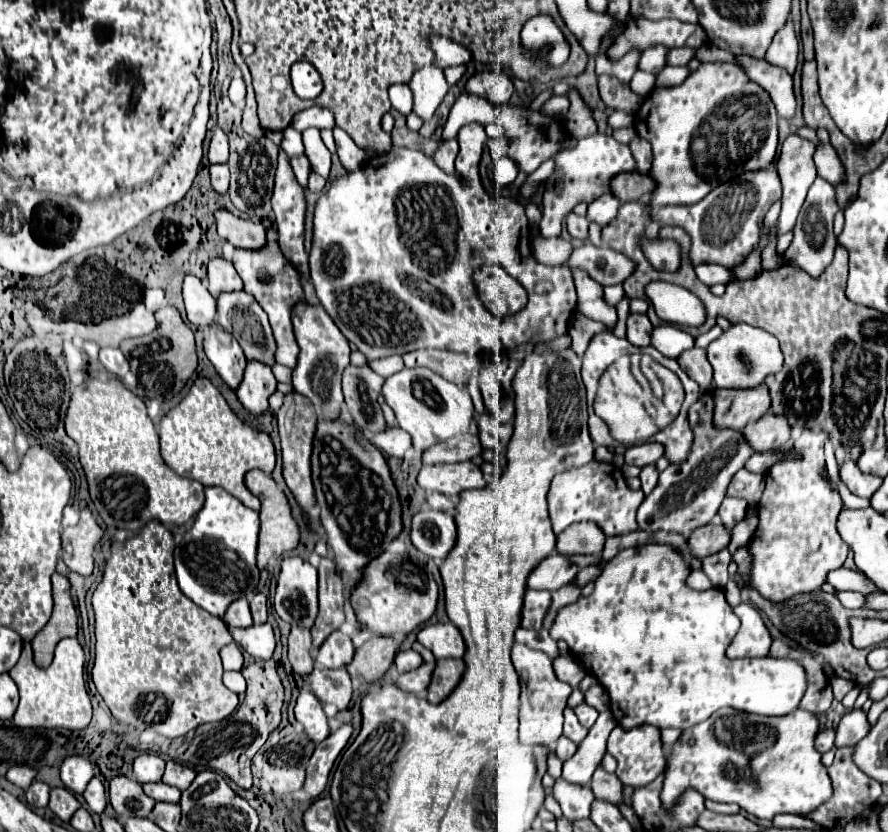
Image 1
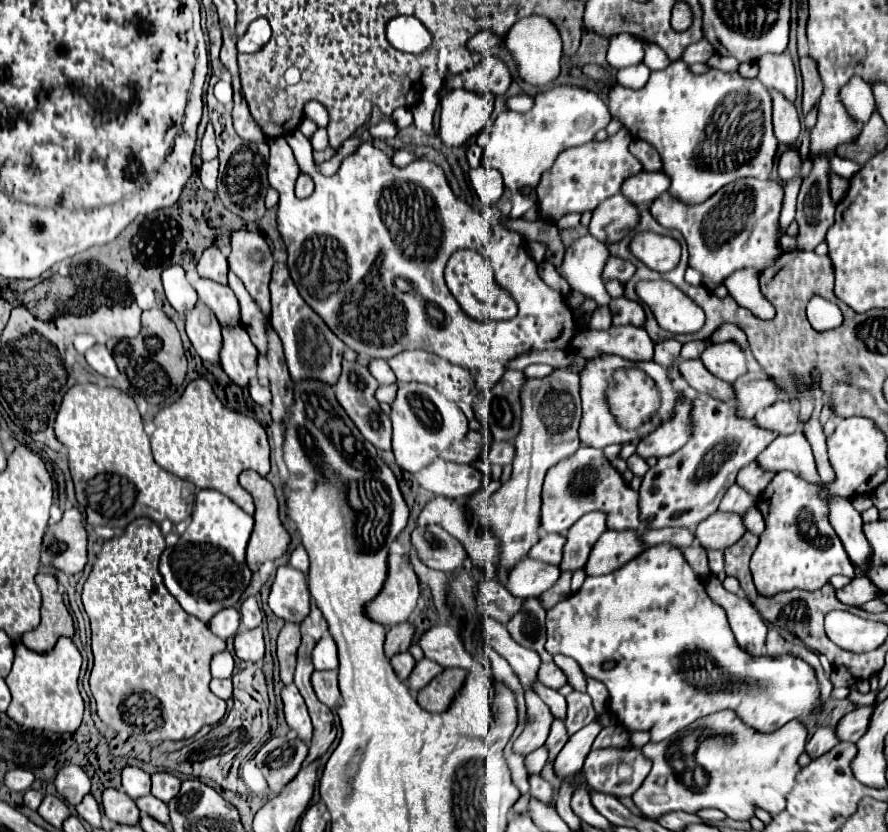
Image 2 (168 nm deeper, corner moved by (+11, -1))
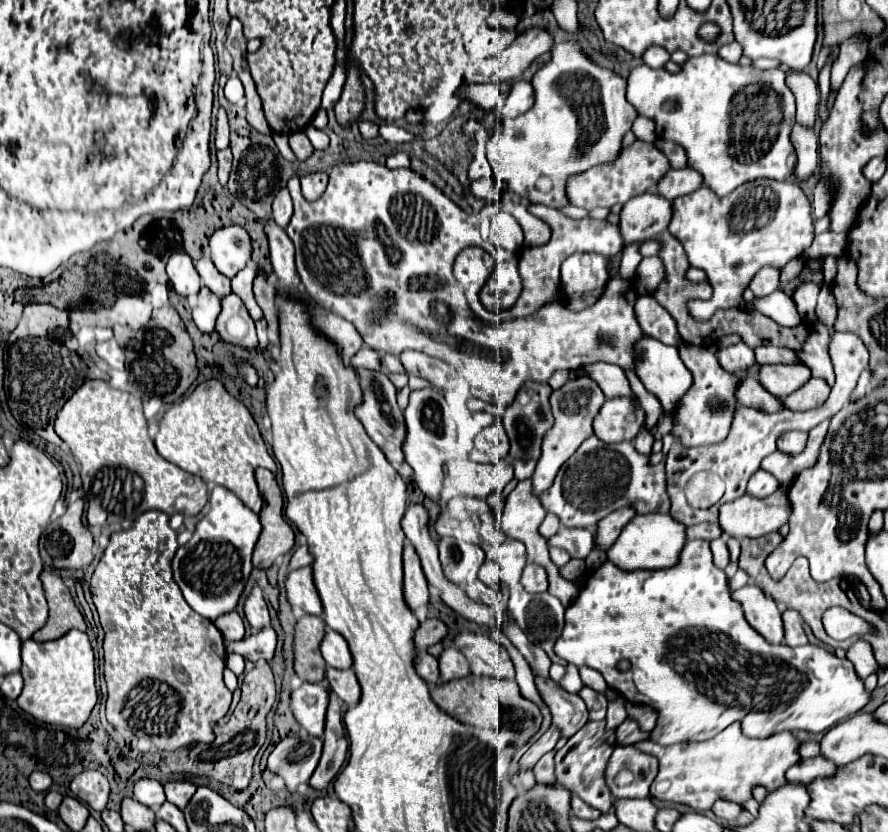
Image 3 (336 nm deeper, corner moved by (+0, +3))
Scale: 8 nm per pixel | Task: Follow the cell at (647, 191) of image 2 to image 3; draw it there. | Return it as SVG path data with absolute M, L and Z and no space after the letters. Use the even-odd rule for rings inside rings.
M692 168L682 170L670 170L660 182L658 182L658 194L666 196L666 200L676 200L680 196L692 194L702 186L702 174Z

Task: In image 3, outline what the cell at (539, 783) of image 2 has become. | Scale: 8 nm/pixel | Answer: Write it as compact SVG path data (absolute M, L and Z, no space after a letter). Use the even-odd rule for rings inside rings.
M556 750L548 752L548 754L542 756L542 760L534 766L536 782L540 782L540 784L554 784L554 754L556 754Z

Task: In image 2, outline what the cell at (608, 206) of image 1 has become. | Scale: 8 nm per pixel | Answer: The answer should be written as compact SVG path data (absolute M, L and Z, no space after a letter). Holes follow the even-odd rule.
M615 194L603 200L595 210L589 232L601 242L617 242L639 222L639 208L625 196Z

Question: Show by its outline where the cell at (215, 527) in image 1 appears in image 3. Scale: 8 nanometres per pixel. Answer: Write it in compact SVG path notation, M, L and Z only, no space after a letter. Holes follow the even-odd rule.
M216 486L208 498L208 512L196 524L192 538L178 548L172 560L174 580L194 612L216 620L236 608L244 584L252 572L252 550L260 534L260 520L228 488Z

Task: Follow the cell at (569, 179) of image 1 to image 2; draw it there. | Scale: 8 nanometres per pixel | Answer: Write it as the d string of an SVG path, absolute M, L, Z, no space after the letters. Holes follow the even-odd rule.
M621 128L617 134L609 136L603 142L591 140L587 144L561 152L555 158L551 170L541 176L541 182L537 186L537 206L541 212L541 220L555 224L567 212L591 212L595 210L595 206L601 204L601 200L617 194L623 180L643 170L639 160L635 160L635 156L631 156L631 152L627 150L629 142L631 134Z

